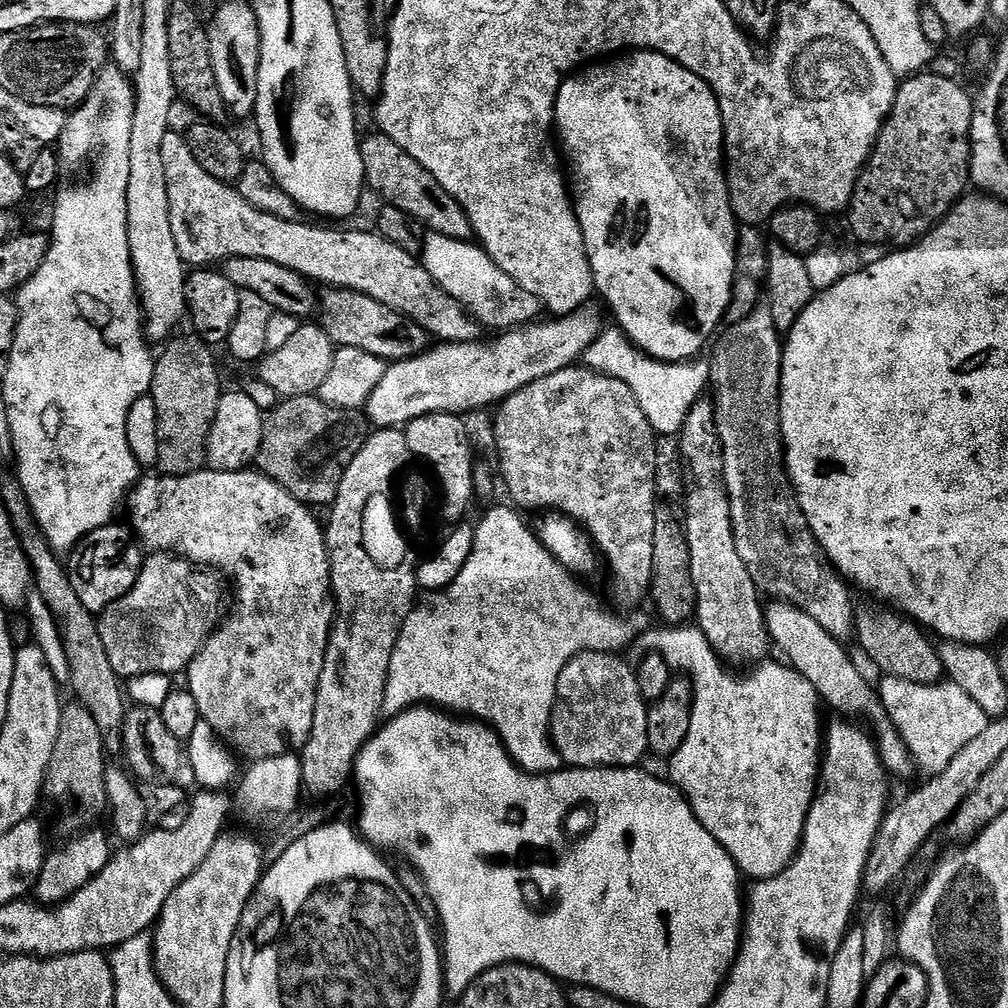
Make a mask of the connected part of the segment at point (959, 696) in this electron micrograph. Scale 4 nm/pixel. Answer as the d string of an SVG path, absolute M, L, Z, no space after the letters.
M893 676L883 677L878 684L880 701L892 725L905 742L913 763L920 771L936 775L954 760L967 743L982 734L990 717L956 683L943 680L935 684L906 682Z

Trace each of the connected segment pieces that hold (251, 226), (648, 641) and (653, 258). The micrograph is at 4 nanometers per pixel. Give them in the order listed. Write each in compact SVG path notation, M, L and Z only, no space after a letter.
M169 130L166 138L162 138L162 162L166 162L166 186L170 190L170 226L174 226L174 242L178 242L178 254L184 259L185 265L216 266L230 258L266 258L270 262L278 262L278 266L294 270L317 285L345 288L374 298L374 302L385 304L390 310L408 317L437 341L474 344L481 339L481 325L464 311L461 304L440 289L438 282L434 282L434 278L430 278L424 269L423 263L399 246L386 242L379 232L339 232L336 228L319 228L316 224L262 214L262 210L250 206L250 202L246 202L246 198L242 198L233 185L224 184L218 178L206 174L198 158L194 158L187 139L181 133L179 136L176 130Z
M512 506L508 508L492 508L484 517L481 518L480 524L475 525L476 537L474 538L474 550L470 550L470 558L466 558L466 566L462 566L462 574L458 574L458 578L454 578L454 582L449 588L445 588L442 592L429 595L427 598L421 599L419 603L413 607L412 613L406 618L406 622L400 631L398 642L394 646L394 654L390 658L390 674L386 682L386 698L384 699L385 717L391 718L404 712L407 708L415 708L417 706L431 706L437 710L443 710L449 714L459 714L464 718L479 720L488 725L489 728L495 730L500 736L500 740L504 743L504 749L510 754L510 758L516 765L523 768L524 771L533 774L547 774L549 772L559 772L562 768L562 761L558 750L552 744L550 735L550 721L552 711L556 705L556 687L558 686L558 678L562 674L564 667L578 654L583 652L610 652L613 651L616 636L640 636L636 640L636 648L640 654L650 653L650 646L660 646L660 642L680 642L680 638L686 638L686 642L692 640L702 640L696 634L696 626L684 626L684 634L674 634L674 626L659 626L660 628L652 628L649 632L644 632L648 628L648 616L644 610L636 610L623 620L615 611L607 612L602 605L596 601L596 596L592 592L587 592L582 585L579 584L577 577L568 569L564 568L544 548L543 542L540 541L537 533L523 520L517 509Z
M632 50L619 58L593 63L567 77L556 95L554 128L558 133L563 155L566 157L566 168L570 173L570 192L574 197L576 217L582 226L584 245L590 270L594 274L596 292L608 303L608 308L616 319L613 320L615 327L619 328L641 352L656 360L667 364L682 364L686 360L697 359L703 353L700 351L704 347L705 349L709 347L710 341L724 324L724 315L729 306L729 298L732 296L732 282L736 277L738 221L732 212L728 193L722 110L718 106L718 98L712 93L712 87L702 78L698 78L698 74L686 70L678 62L666 58L660 52Z

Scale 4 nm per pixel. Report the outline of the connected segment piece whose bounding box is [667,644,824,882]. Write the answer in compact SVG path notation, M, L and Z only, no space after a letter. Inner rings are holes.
M776 644L771 645L769 647L769 661L773 661L775 664L768 664L769 662L760 662L755 665L751 669L752 673L740 674L740 724L736 722L736 724L730 724L728 728L722 728L722 742L720 744L712 744L712 740L716 740L716 738L712 738L710 736L710 732L708 732L708 736L704 738L704 740L710 740L710 744L702 744L702 742L698 742L698 740L702 740L702 736L691 736L690 740L686 740L686 742L682 742L682 746L676 751L675 754L671 756L671 758L667 761L668 764L668 772L667 775L670 777L671 783L675 784L677 788L679 788L680 793L684 795L684 799L688 801L688 805L692 807L694 810L694 814L698 818L698 822L702 822L702 826L706 826L706 830L710 830L710 834L714 834L714 838L716 841L721 844L722 847L726 850L726 854L730 854L730 858L736 864L737 868L740 869L741 873L745 877L753 876L751 879L756 882L763 882L765 880L769 880L770 878L774 878L778 874L782 874L782 870L786 870L786 866L791 862L794 857L796 857L796 853L800 851L800 840L804 837L804 827L806 826L806 818L808 817L808 811L810 810L810 806L812 805L812 799L815 798L816 793L818 791L818 781L820 779L820 766L822 763L822 753L823 753L823 733L824 733L824 722L820 720L820 710L818 706L821 708L821 700L817 694L817 691L814 690L814 686L810 685L810 682L807 682L806 678L802 678L802 674L798 674L795 670L793 670L792 663L790 662L790 657L784 651L784 649L779 648Z

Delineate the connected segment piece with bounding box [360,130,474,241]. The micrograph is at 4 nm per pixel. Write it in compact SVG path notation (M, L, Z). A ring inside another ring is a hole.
M373 131L373 136L364 136L360 142L360 153L362 154L362 166L364 167L364 183L369 189L372 188L384 199L385 205L402 210L410 214L428 232L442 234L446 238L455 240L473 239L474 233L470 226L470 220L462 210L462 206L398 142L394 142L383 132Z

